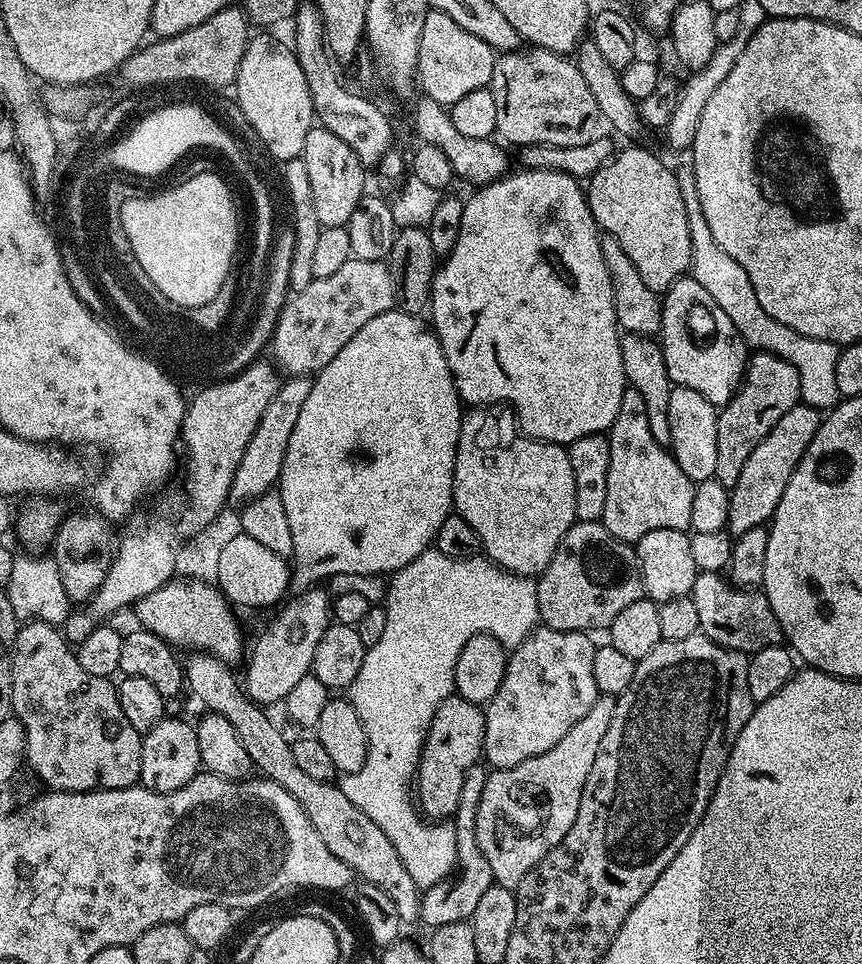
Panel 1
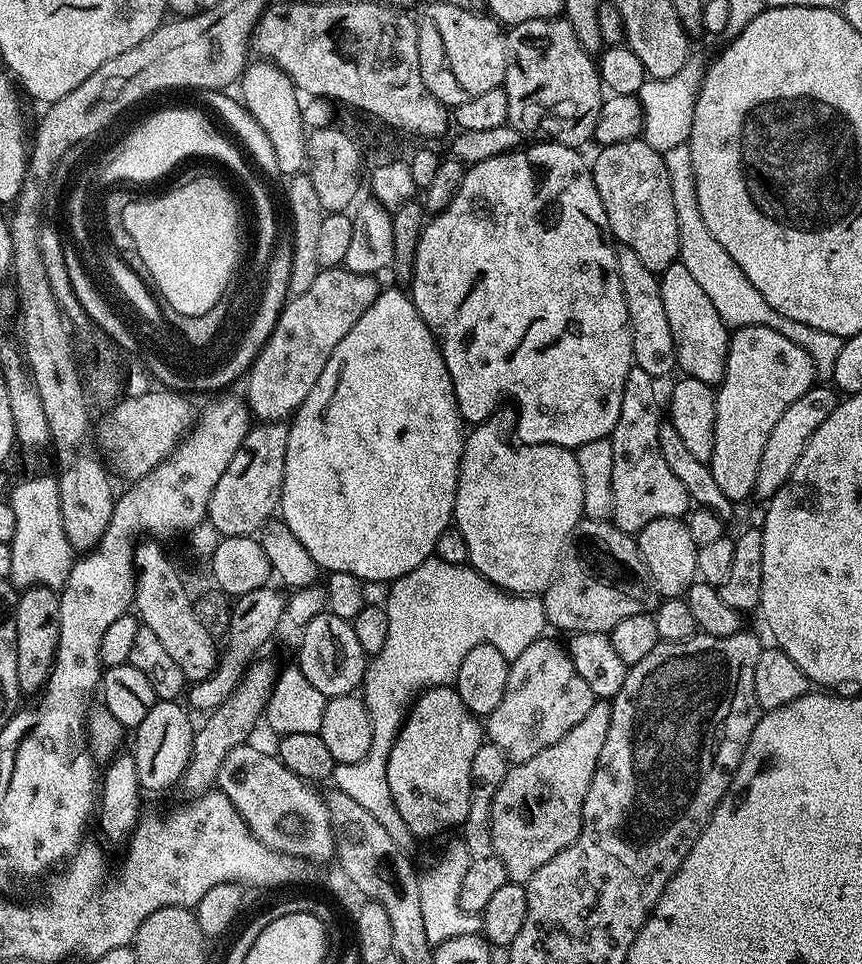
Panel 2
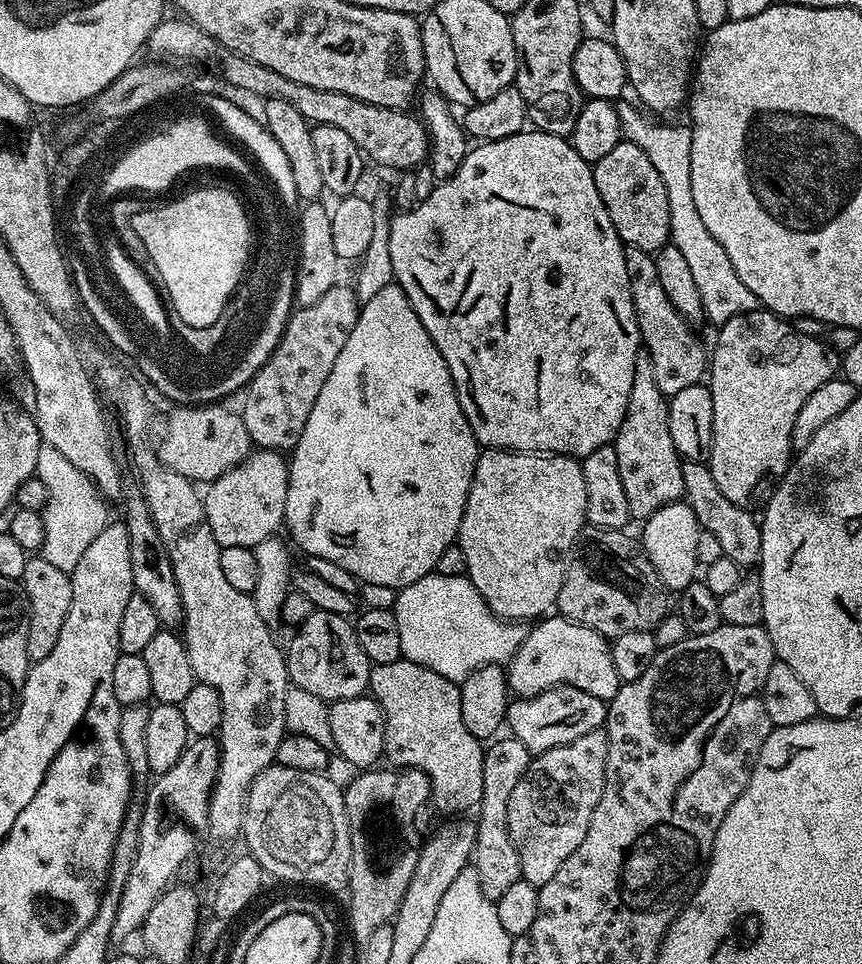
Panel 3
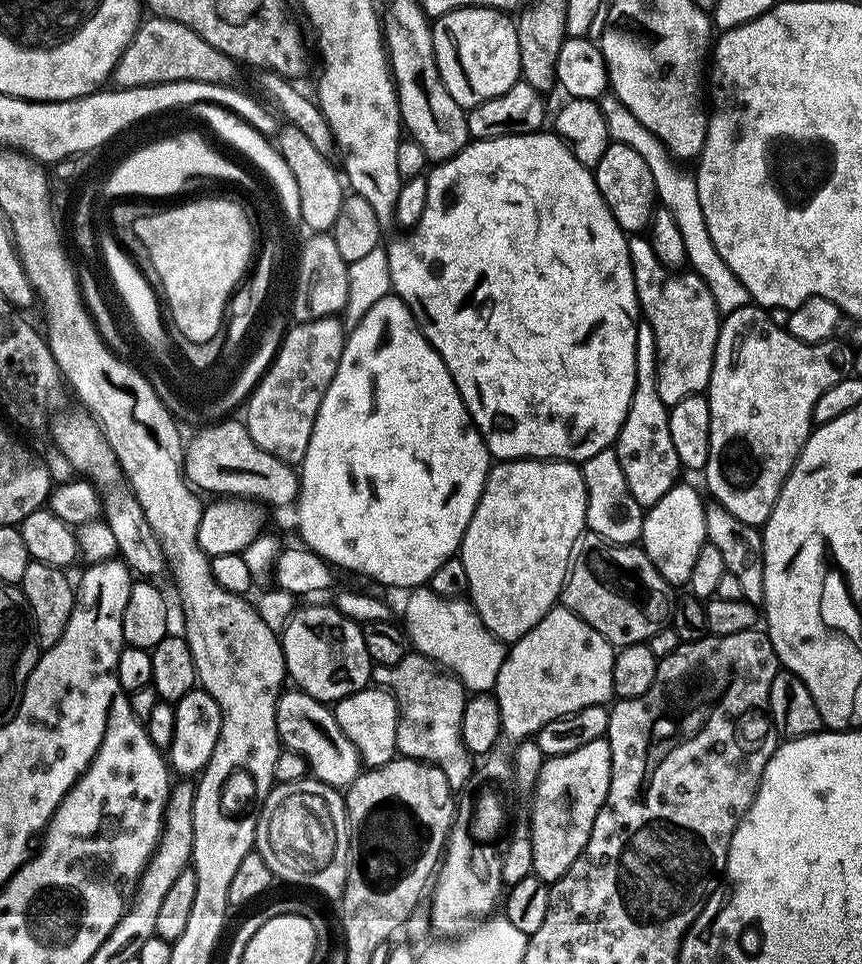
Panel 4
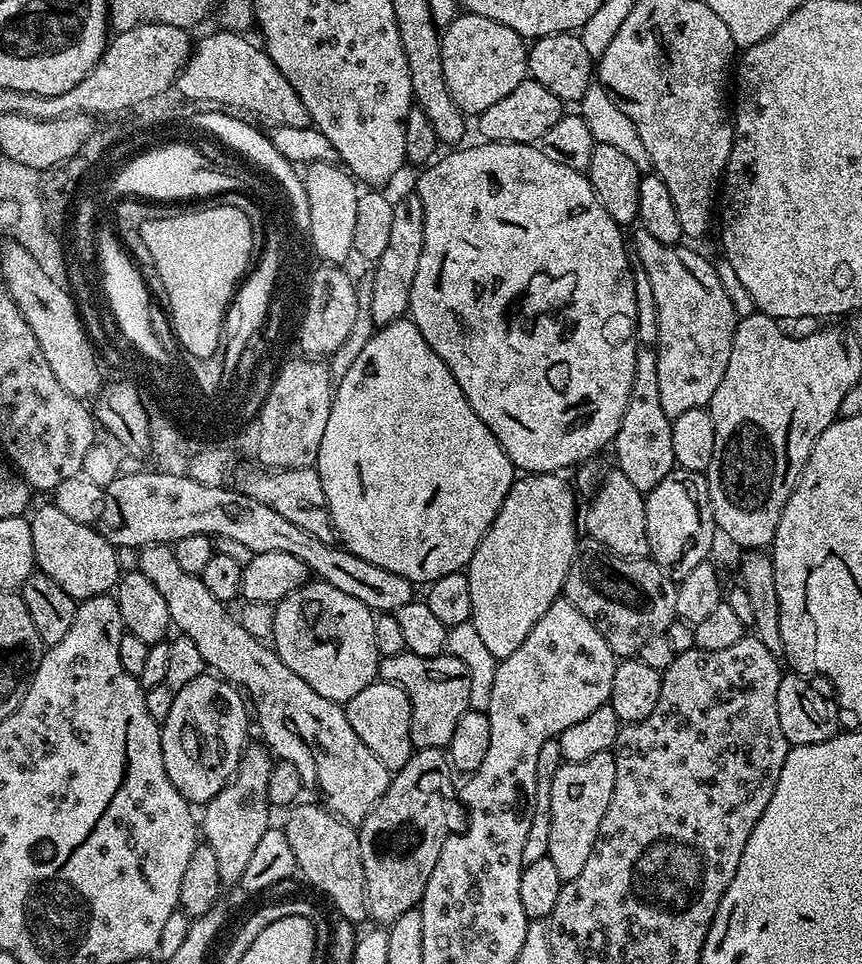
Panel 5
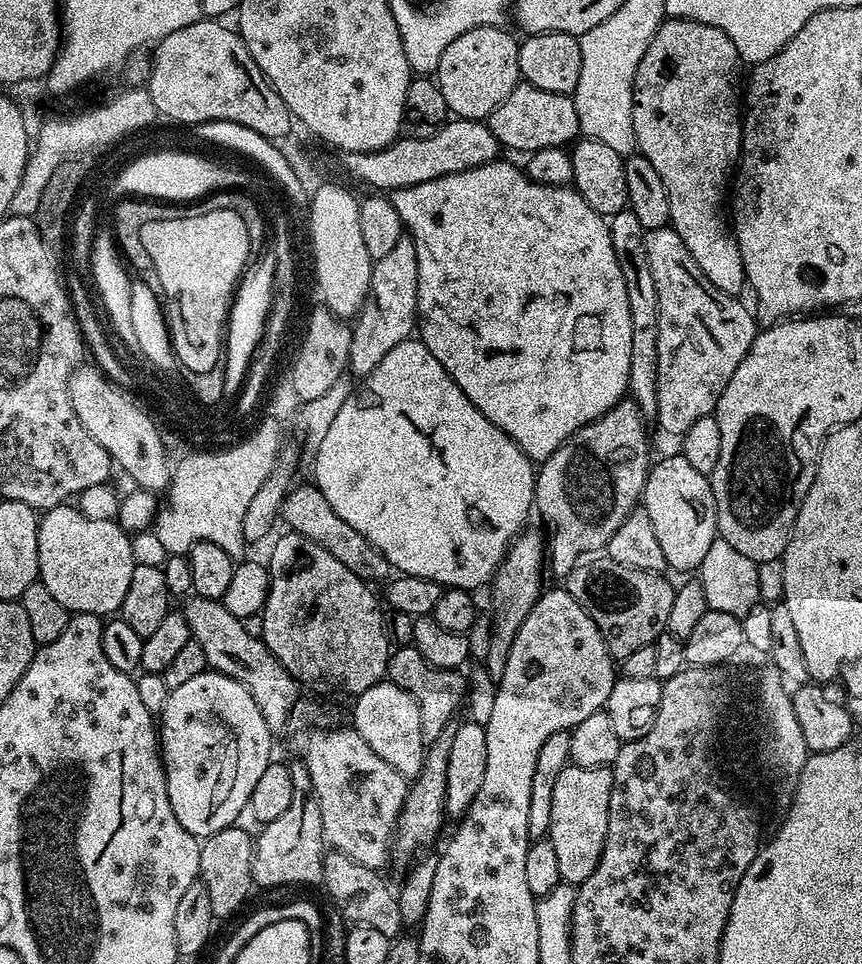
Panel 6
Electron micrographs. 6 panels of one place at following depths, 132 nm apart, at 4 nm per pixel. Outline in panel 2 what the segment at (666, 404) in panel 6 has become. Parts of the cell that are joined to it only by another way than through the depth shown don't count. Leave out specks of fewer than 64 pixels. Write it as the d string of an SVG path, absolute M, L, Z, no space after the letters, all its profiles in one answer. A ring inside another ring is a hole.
M616 248L616 273L626 300L628 329L632 332L632 355L635 367L646 370L649 378L668 376L677 371L676 347L666 318L666 306L662 306L662 290L657 273L646 270L634 250Z

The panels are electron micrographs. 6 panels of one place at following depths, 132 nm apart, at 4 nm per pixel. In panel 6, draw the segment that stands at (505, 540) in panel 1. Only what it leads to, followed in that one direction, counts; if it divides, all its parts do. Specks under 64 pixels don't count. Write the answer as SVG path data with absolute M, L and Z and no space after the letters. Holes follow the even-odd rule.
M525 530L512 541L500 567L497 568L494 577L496 589L492 592L492 636L488 640L488 661L486 667L492 679L499 682L502 678L502 670L506 670L506 658L510 654L512 639L516 637L517 630L526 622L526 614L536 604L540 597L544 576L540 571L546 568L546 540L539 531Z

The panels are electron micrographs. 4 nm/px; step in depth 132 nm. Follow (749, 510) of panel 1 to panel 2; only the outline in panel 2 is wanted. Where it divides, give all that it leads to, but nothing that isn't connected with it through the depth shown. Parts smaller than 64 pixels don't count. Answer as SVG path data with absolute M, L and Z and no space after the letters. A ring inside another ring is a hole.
M819 386L809 388L806 394L802 394L802 398L798 398L798 402L790 402L790 406L786 406L782 418L778 418L774 430L770 430L770 438L766 438L766 448L762 450L762 458L758 462L756 471L754 492L757 497L775 496L776 491L791 478L792 471L798 466L810 438L814 438L818 426L822 426L822 422L830 418L830 414L837 406L837 393L831 387L828 388L819 388Z

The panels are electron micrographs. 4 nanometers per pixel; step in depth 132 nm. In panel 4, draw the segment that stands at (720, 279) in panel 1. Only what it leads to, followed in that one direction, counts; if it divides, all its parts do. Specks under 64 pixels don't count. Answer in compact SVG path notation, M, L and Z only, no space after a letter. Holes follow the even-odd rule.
M605 95L599 105L606 120L609 137L615 143L630 146L630 150L642 154L646 166L650 166L650 174L654 174L656 199L663 208L670 210L670 214L674 214L674 222L678 222L678 230L681 231L686 245L687 267L699 274L706 286L710 286L716 309L722 314L727 314L746 306L750 303L746 286L742 286L738 274L734 274L734 270L730 270L730 266L722 262L722 254L718 254L718 246L714 246L714 238L710 238L710 230L706 230L706 217L702 214L702 202L698 202L698 186L695 179L680 172L680 166L659 138L650 134L650 130L646 130L646 126L642 126L642 122L638 122L638 118L634 118L634 114L630 114L630 110L626 110L626 106L622 106L622 102L615 96Z

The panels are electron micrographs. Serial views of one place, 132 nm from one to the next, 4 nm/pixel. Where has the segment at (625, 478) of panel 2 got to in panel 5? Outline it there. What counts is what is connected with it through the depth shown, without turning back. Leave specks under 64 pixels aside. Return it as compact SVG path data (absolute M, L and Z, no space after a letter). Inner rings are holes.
M633 267L634 290L636 291L636 334L641 345L636 349L636 369L634 382L630 390L630 402L626 402L626 414L620 423L620 429L614 441L616 448L615 467L631 484L638 486L642 493L650 493L666 474L677 467L674 458L674 442L672 441L672 420L662 410L662 397L658 394L658 366L656 365L656 339L658 338L658 310L654 306L654 293L650 291L650 278L646 278L646 270Z

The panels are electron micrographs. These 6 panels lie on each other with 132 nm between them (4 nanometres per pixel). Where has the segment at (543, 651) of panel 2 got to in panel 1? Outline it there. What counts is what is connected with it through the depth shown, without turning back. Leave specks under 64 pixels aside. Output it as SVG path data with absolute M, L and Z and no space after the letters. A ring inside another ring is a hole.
M537 626L528 633L528 637L511 649L504 666L504 677L484 708L484 751L483 759L493 769L518 766L518 762L526 762L526 758L534 758L538 754L546 754L578 718L594 706L597 698L594 682L594 654L597 645L592 644L593 637L586 632L567 632Z

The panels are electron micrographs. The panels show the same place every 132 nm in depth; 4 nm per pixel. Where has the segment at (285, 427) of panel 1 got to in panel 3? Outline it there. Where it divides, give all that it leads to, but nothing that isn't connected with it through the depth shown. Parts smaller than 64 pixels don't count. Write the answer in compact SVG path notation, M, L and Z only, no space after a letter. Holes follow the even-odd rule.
M257 449L249 454L236 468L229 469L207 485L203 493L206 522L221 548L242 546L254 549L264 539L275 537L285 523L286 494L288 493L288 465L285 455L277 449Z

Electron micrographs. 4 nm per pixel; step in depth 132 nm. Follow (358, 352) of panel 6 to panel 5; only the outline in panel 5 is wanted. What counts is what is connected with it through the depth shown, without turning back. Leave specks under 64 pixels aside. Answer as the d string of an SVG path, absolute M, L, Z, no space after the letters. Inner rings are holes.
M415 194L404 196L393 203L390 238L382 258L374 262L376 268L370 273L373 293L370 299L370 314L376 326L389 324L392 320L401 319L408 311L410 286L418 270L418 258L422 258L422 246L426 238L426 210L422 210L422 198Z

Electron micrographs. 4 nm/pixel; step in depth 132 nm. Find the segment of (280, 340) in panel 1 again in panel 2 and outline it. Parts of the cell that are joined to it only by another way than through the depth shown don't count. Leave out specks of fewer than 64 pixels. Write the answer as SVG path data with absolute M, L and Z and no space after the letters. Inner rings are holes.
M345 266L339 268L325 268L317 271L312 276L310 286L305 292L297 292L285 303L277 318L277 324L273 328L264 348L257 354L247 373L248 396L246 403L251 415L256 416L260 422L280 422L291 417L299 408L300 403L310 394L312 387L318 382L318 374L326 370L326 362L330 362L330 354L334 354L334 346L354 330L354 322L370 310L370 306L380 297L382 284L375 275L366 273L354 273Z

